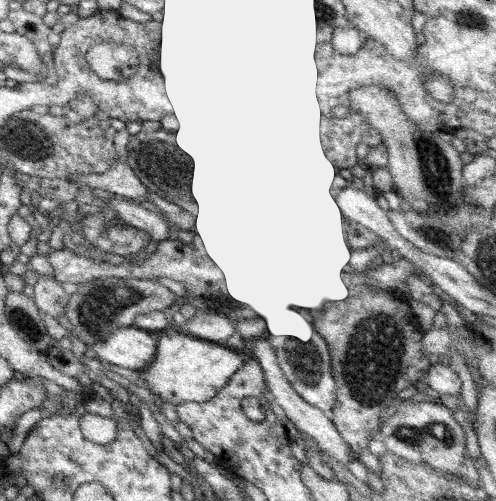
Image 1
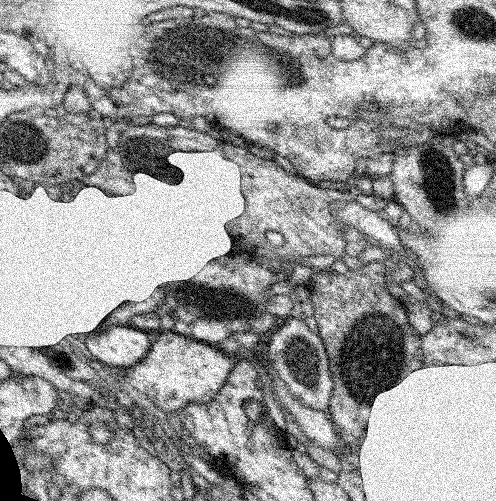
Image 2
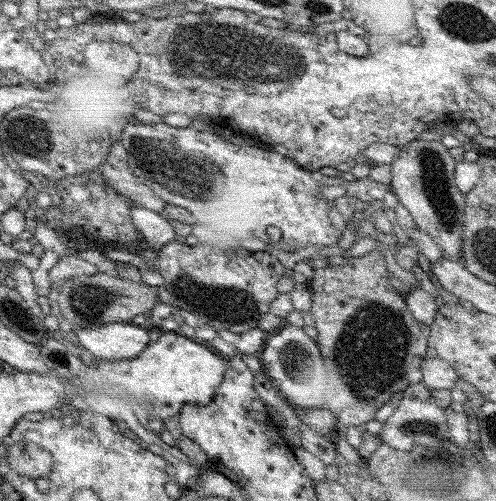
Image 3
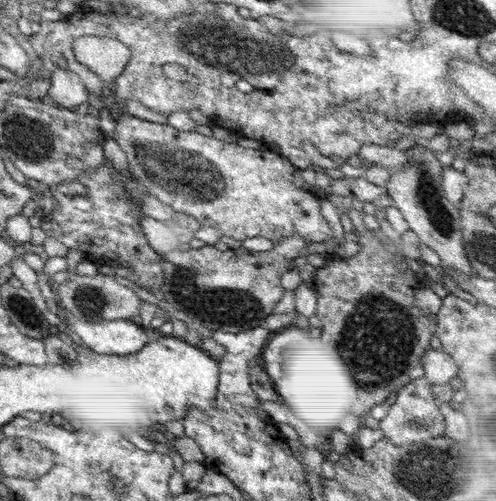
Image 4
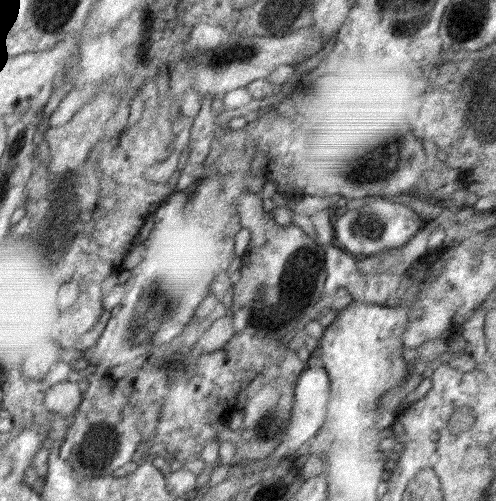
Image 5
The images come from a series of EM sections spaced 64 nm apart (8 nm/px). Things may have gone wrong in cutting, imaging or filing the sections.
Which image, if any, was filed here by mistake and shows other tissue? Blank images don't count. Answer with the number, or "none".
none

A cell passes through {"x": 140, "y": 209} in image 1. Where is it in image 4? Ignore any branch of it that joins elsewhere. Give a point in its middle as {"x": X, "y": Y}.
{"x": 160, "y": 238}

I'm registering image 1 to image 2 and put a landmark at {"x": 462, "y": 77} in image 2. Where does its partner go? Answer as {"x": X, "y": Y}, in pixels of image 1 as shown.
{"x": 456, "y": 74}

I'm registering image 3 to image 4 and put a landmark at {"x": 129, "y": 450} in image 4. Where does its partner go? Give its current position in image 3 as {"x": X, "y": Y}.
{"x": 126, "y": 450}

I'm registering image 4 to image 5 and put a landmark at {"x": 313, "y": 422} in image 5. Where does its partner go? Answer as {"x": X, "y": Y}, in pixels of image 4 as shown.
{"x": 93, "y": 340}

